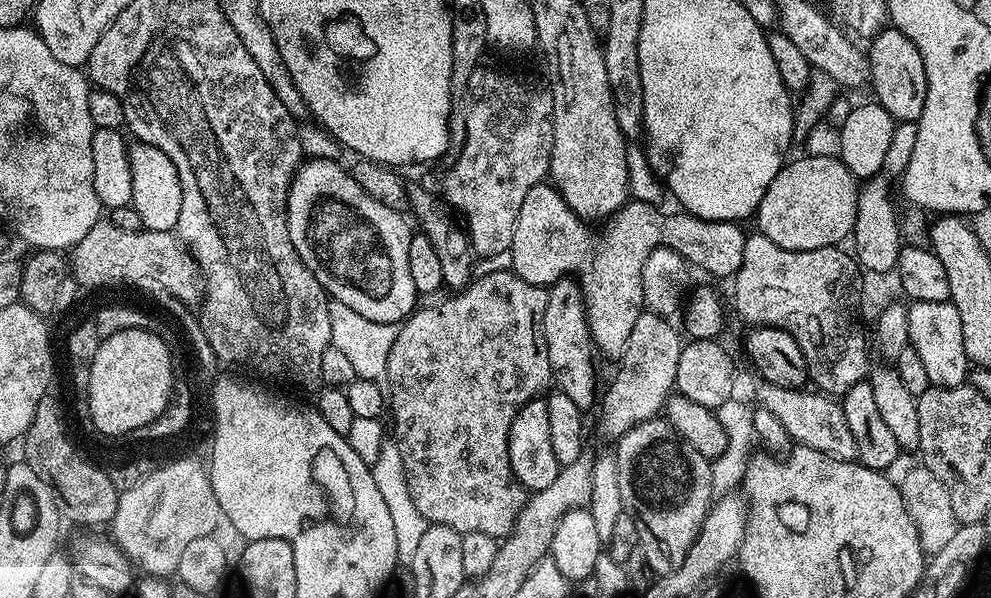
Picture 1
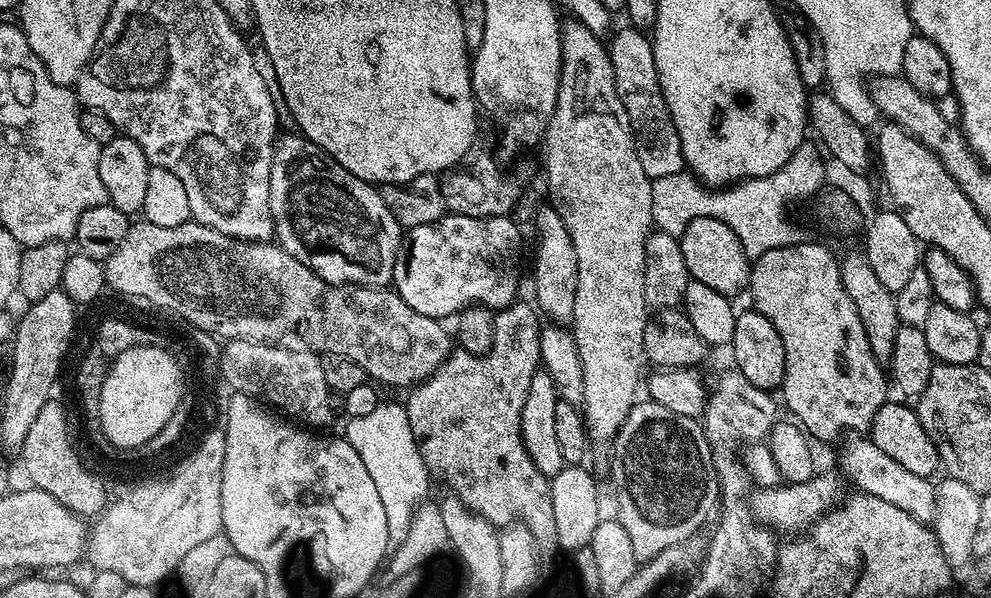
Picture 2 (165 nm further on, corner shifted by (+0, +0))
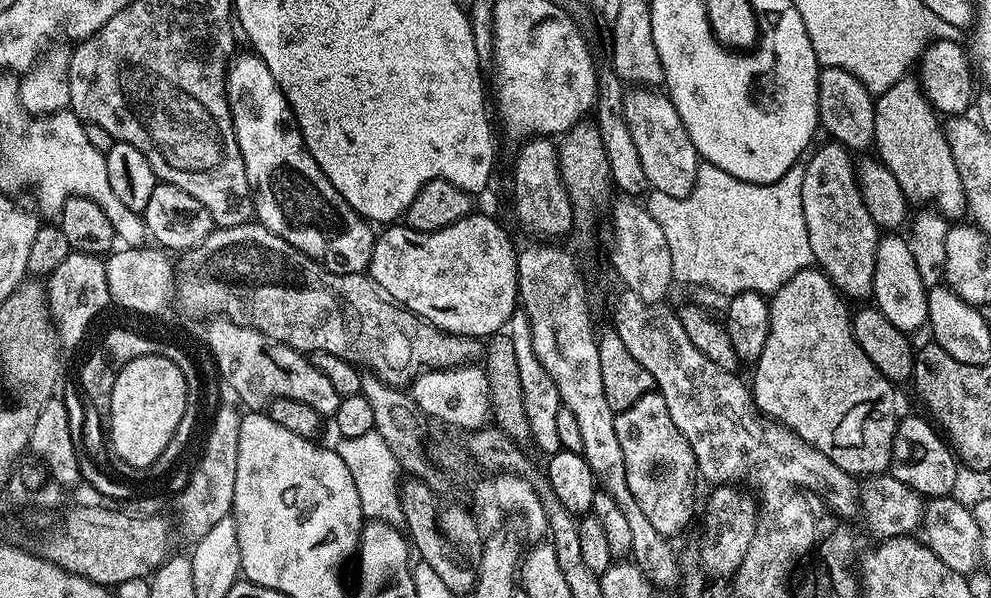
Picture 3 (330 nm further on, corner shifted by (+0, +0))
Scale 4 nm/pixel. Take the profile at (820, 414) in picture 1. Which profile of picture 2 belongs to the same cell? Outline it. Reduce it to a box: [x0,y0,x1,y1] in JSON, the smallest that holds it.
[840,434,936,525]

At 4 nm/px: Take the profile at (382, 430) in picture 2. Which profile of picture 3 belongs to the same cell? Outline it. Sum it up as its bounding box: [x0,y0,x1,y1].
[335,430,405,527]

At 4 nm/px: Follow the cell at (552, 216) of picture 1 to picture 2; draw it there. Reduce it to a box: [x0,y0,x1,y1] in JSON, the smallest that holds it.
[679,218,750,298]

